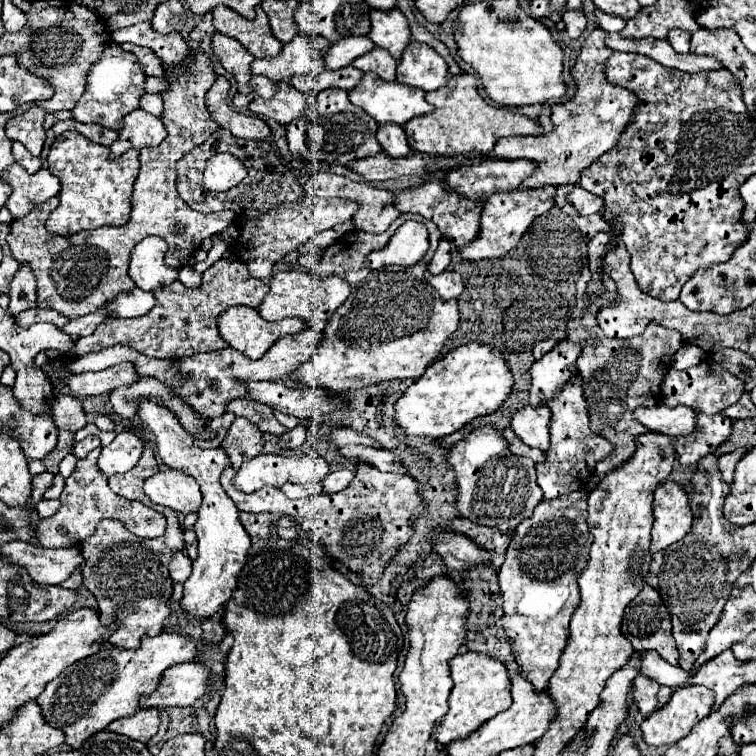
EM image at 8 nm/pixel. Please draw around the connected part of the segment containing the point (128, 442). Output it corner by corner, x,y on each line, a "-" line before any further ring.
121,431
113,443
103,447
99,455
99,469
105,475
125,473
139,461
143,453
143,441
133,431

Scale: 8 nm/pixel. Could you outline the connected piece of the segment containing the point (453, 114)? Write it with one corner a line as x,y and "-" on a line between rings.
461,73
453,75
447,87
429,91
425,99
435,107
431,115
411,119
403,129
407,131
411,149
437,157
455,157
455,155
475,155
479,159
489,159
495,143
501,137
509,135
541,135
543,127
535,119
515,113
511,109
489,105
477,89
477,79
473,75

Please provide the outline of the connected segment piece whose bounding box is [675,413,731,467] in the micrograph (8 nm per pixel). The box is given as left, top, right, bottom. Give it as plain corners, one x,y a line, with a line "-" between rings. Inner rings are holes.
697,415
697,431
689,437
679,437
675,441
675,451
679,463
685,467
697,465
699,459
713,453
731,435
731,419
725,415

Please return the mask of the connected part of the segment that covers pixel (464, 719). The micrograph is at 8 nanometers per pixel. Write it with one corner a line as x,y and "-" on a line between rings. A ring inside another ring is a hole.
467,651
465,655
455,655
449,667
451,667
451,677
455,685
449,695
449,711
435,733
435,739
439,745
449,745
457,739
467,739
485,721
489,721
499,711
505,711
511,705
511,679
509,679
507,667
501,661
485,653

